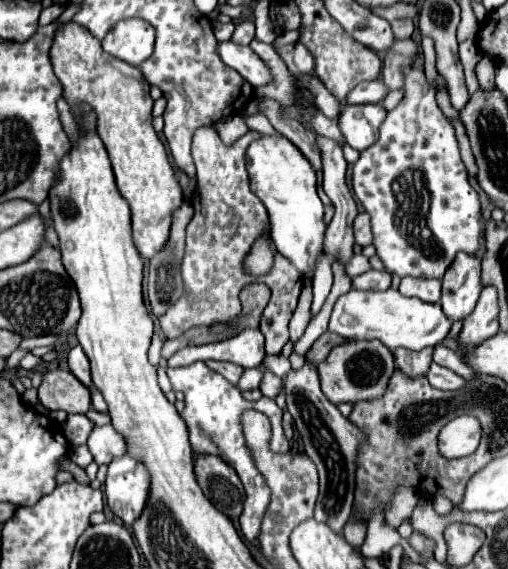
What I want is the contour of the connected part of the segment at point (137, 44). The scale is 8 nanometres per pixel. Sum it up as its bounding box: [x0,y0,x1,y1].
[102,18,154,66]

